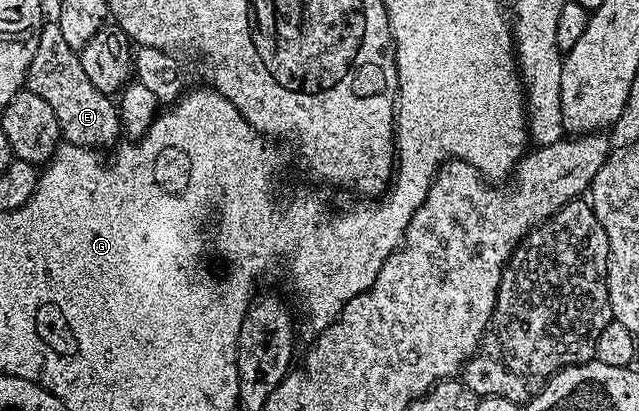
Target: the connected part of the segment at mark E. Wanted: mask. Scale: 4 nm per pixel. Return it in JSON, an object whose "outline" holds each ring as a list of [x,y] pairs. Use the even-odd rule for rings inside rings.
{"outline":[[[57,22],[43,23],[37,34],[36,54],[32,54],[32,62],[26,71],[25,87],[40,94],[40,98],[52,106],[52,114],[56,114],[58,131],[65,143],[95,150],[102,150],[105,144],[113,145],[122,132],[117,103],[107,93],[92,86],[88,74],[84,74],[84,66],[80,66],[78,52],[68,46]]]}

